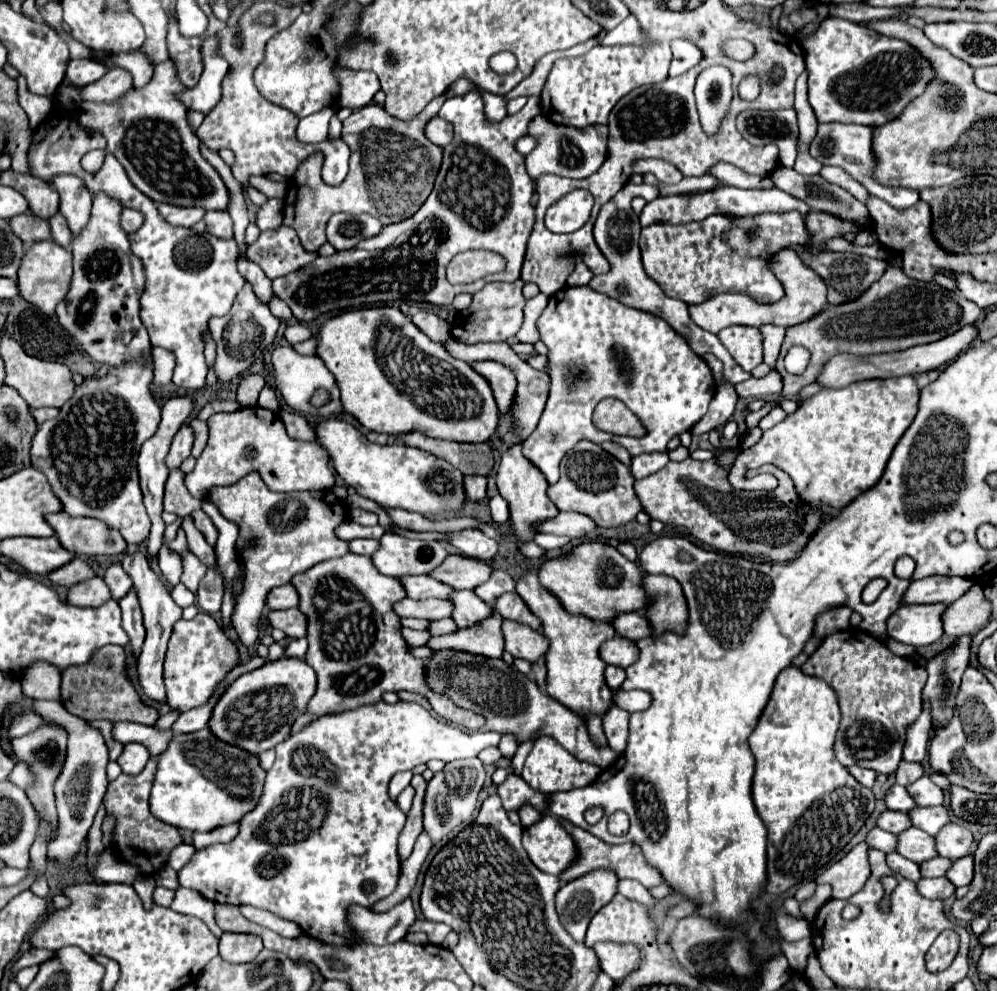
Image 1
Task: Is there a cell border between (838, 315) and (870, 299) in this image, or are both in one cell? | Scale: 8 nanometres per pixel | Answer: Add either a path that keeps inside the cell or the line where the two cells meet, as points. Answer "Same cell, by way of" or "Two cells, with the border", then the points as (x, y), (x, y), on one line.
Same cell, by way of (853, 308)

